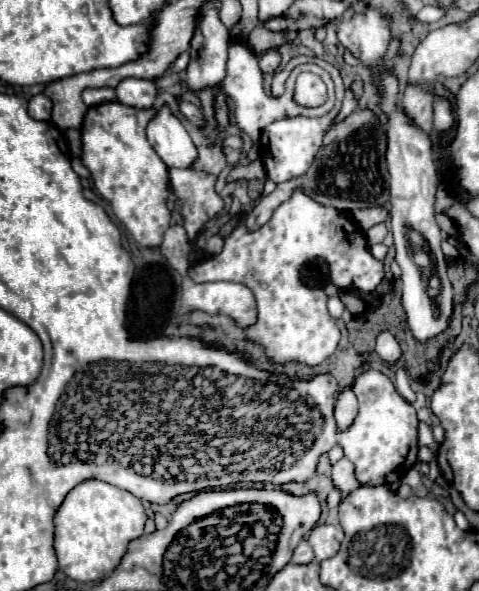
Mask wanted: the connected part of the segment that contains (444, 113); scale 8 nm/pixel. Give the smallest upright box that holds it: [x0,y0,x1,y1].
[433,97,453,133]

